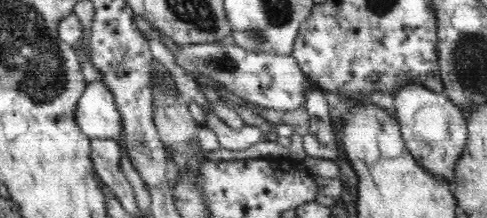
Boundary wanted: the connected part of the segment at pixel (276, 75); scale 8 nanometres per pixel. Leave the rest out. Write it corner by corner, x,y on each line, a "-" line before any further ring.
212,43
187,44
173,52
175,63
186,73
192,73
195,79
211,77
229,93
241,97
241,101
283,111
299,109
306,101
304,85
307,77
292,54
259,53
237,45

